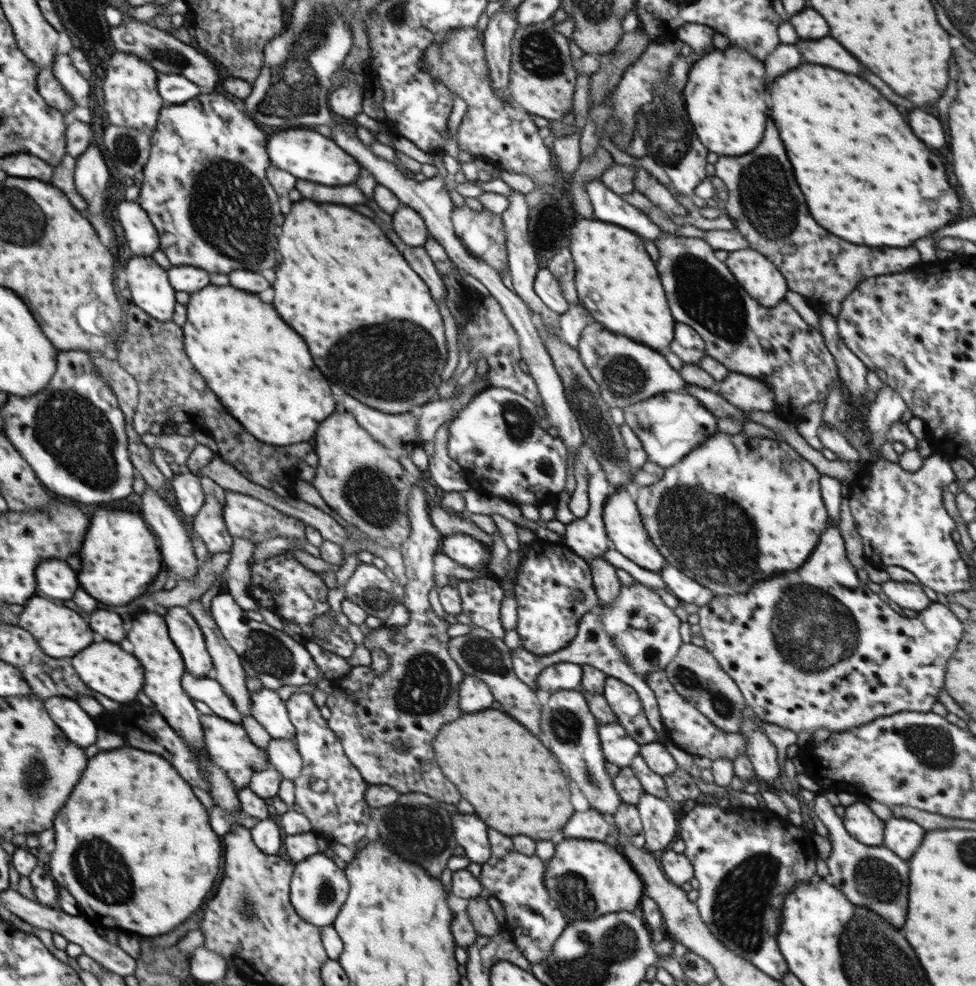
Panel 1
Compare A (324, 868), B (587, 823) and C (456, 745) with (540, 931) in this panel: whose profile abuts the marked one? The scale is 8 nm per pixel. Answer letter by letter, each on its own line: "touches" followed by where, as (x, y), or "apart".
A: apart
B: apart
C: touches (500, 831)

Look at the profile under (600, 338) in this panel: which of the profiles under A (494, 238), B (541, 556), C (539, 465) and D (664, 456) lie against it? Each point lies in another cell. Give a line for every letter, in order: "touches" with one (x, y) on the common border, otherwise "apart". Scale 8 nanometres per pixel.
A: apart
B: apart
C: apart
D: touches (654, 395)

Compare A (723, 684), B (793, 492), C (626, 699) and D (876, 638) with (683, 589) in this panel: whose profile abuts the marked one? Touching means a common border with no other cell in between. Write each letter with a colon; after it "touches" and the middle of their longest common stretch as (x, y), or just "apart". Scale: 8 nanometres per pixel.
A: apart
B: touches (691, 578)
C: apart
D: touches (707, 602)

